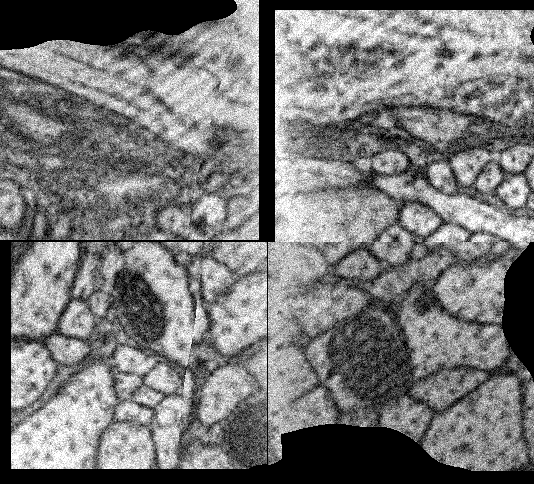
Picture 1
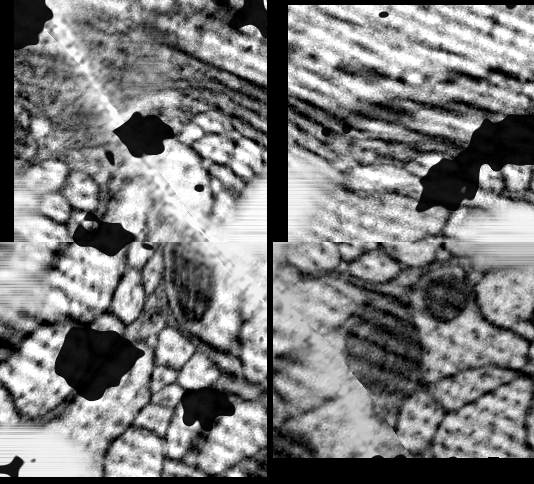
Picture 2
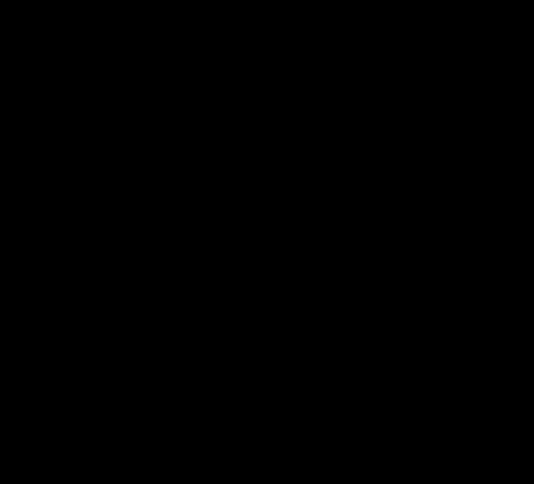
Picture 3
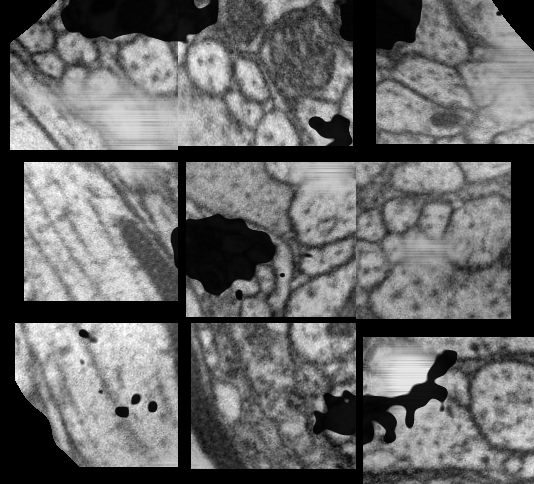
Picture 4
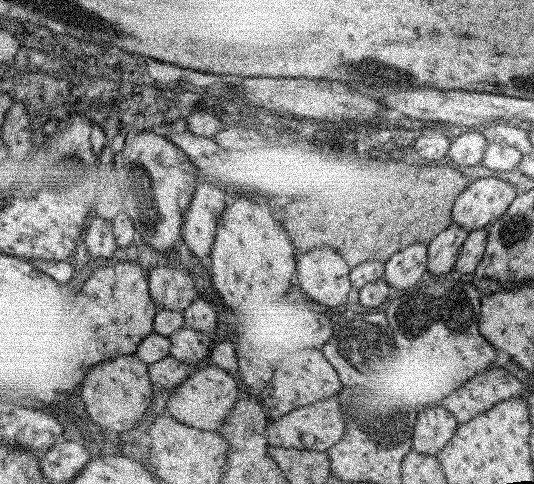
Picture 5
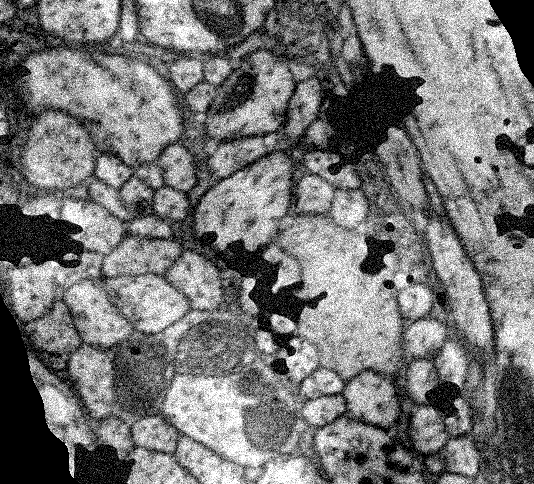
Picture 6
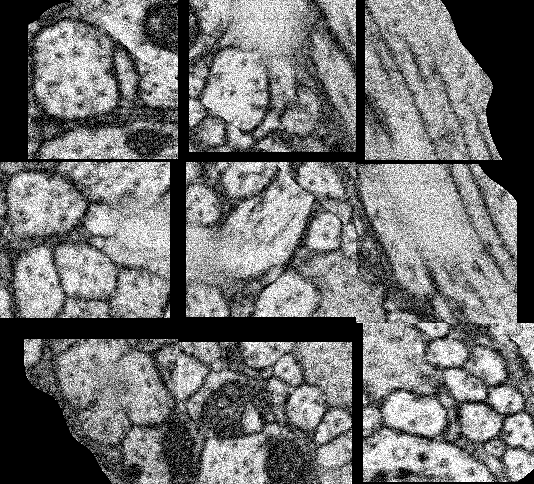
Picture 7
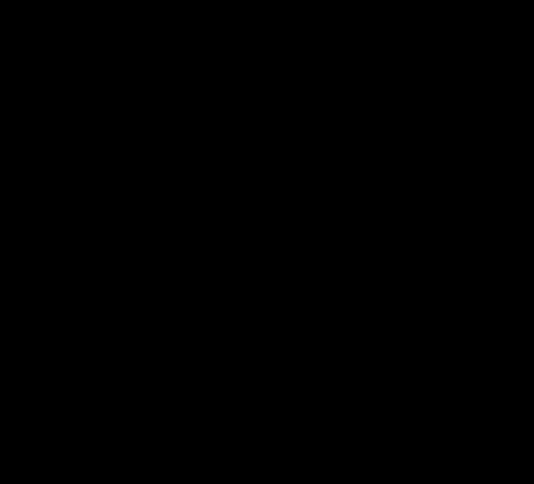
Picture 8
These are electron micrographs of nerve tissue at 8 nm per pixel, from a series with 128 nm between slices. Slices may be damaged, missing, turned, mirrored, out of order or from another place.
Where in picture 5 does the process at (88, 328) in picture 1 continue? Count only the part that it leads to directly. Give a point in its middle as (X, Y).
(99, 242)

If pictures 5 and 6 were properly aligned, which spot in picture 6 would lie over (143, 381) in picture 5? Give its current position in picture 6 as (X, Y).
(80, 181)

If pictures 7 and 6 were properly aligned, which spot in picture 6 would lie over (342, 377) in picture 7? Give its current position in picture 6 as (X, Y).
(340, 332)

